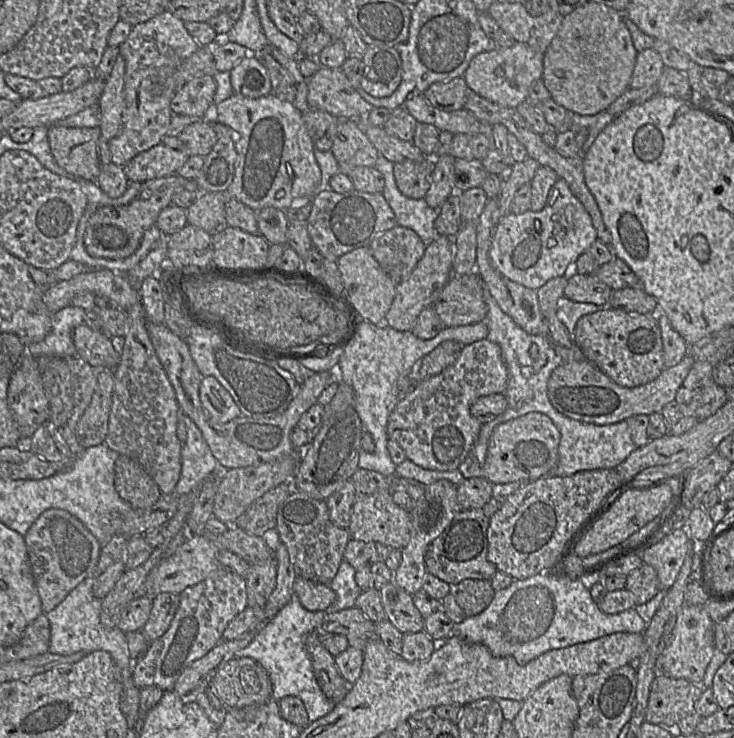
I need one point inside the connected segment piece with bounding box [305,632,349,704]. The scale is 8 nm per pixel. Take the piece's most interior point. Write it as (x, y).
(329, 678)

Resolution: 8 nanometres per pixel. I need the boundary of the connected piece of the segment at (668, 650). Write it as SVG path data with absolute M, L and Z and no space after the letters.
M685 604L681 609L668 644L656 662L657 675L685 679L702 685L706 669L714 653L714 622L704 606Z

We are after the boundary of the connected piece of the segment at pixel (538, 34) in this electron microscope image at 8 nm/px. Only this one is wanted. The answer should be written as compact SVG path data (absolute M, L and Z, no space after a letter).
M494 1L488 13L502 31L542 54L555 37L564 18L552 8L540 16L532 16L525 4L516 2Z

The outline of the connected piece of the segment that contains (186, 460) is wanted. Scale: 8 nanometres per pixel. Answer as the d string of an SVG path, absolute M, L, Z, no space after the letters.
M184 416L187 438L181 449L181 473L174 488L179 495L186 495L218 472L218 461L212 454L201 431L194 421Z

